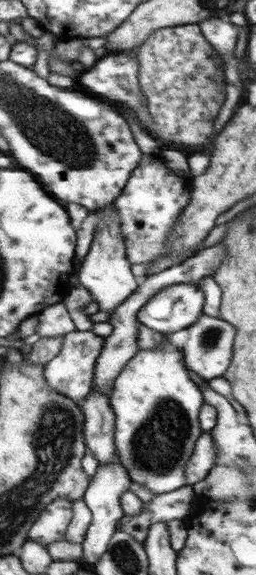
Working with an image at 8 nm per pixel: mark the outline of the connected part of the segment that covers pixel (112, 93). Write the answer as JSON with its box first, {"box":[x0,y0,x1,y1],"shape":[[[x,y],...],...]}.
{"box":[80,47,153,136],"shape":[[[134,47],[129,51],[117,52],[112,56],[109,54],[103,55],[95,67],[83,72],[80,78],[80,84],[86,91],[93,92],[98,97],[104,96],[108,100],[112,100],[118,105],[125,105],[135,115],[141,126],[153,136],[153,133],[149,131],[150,125],[152,125],[152,116],[147,109],[147,97],[142,92],[141,84],[139,82],[139,59],[137,59],[138,47]]]}

